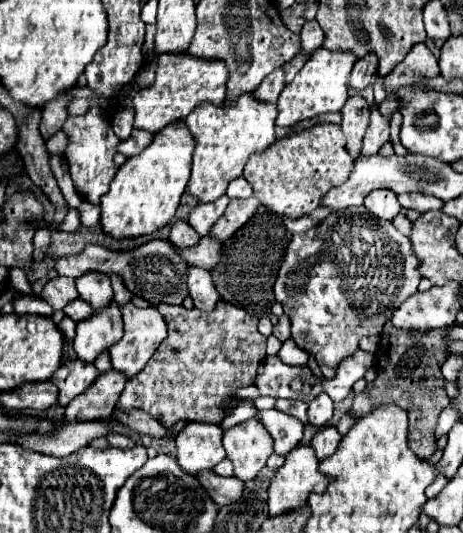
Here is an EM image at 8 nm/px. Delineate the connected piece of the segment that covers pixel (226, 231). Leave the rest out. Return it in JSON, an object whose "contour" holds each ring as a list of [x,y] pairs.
{"contour":[[[253,196],[247,200],[231,200],[227,212],[215,222],[211,236],[219,238],[221,242],[229,240],[239,228],[243,228],[243,224],[247,224],[253,218],[257,208],[259,208],[259,200]]]}

